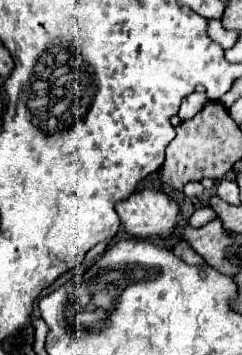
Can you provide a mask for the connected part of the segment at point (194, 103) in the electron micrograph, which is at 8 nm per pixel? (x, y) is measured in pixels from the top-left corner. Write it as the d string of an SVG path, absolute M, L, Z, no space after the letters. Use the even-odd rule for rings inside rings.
M191 93L183 99L178 116L181 120L193 118L204 107L208 100L206 93Z

